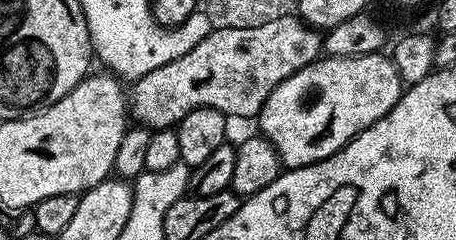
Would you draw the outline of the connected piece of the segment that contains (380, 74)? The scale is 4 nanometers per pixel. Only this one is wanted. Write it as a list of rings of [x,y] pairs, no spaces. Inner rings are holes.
[[[377,53],[362,57],[321,57],[308,67],[298,69],[286,81],[282,81],[264,102],[258,116],[259,134],[265,135],[278,149],[278,157],[285,168],[305,167],[322,161],[341,151],[352,138],[374,125],[400,100],[402,84],[398,69],[387,54]]]

